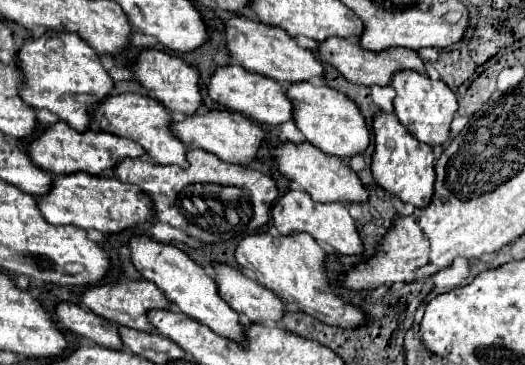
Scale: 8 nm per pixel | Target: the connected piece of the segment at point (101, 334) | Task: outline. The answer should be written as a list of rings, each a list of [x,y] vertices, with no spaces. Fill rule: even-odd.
[[[60,302],[54,308],[54,316],[56,316],[56,322],[60,326],[64,326],[70,332],[74,332],[76,336],[88,338],[88,340],[92,340],[96,344],[102,344],[106,348],[122,348],[116,326],[110,324],[102,316],[96,316],[92,312],[86,312],[78,304]]]

